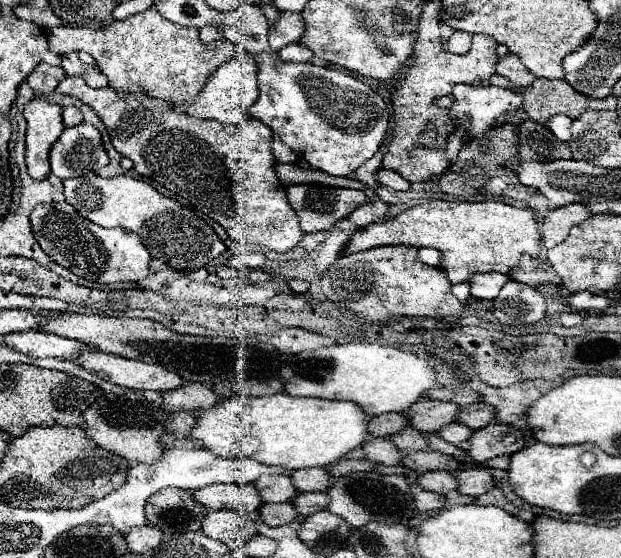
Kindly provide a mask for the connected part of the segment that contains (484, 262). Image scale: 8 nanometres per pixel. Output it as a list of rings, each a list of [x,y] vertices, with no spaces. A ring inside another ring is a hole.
[[[431,199],[417,207],[411,207],[395,219],[373,223],[361,229],[343,249],[343,255],[373,249],[381,245],[411,245],[411,247],[433,247],[441,251],[439,267],[447,279],[463,283],[471,273],[509,273],[519,265],[519,257],[529,253],[537,257],[541,253],[541,237],[537,233],[537,217],[531,209],[517,209],[501,201],[441,201]]]

